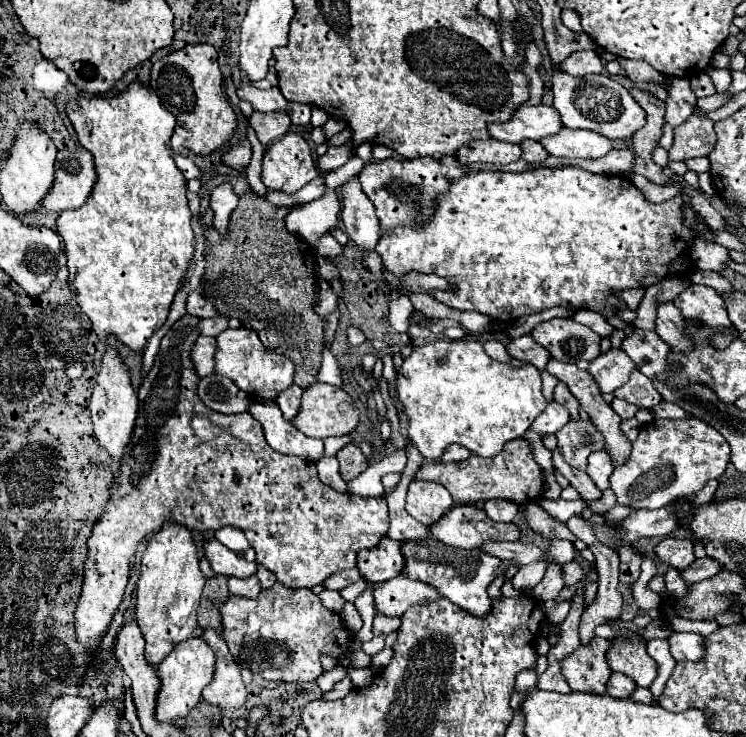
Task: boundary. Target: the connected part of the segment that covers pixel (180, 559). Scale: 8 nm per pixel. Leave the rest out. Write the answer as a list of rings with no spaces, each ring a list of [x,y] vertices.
[[[179,522],[163,524],[147,544],[135,590],[135,618],[147,642],[145,656],[153,666],[157,666],[179,642],[191,638],[191,632],[197,628],[197,608],[203,586],[205,576],[199,570],[199,550],[191,530]]]

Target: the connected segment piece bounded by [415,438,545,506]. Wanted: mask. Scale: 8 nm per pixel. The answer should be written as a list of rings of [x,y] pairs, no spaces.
[[[525,438],[509,440],[503,446],[503,452],[499,452],[497,456],[491,456],[491,458],[469,456],[467,460],[453,462],[453,464],[445,464],[445,462],[423,464],[417,470],[415,480],[431,480],[431,482],[445,486],[449,490],[449,494],[453,496],[455,504],[503,498],[503,500],[509,500],[509,502],[515,502],[521,506],[527,502],[537,502],[539,498],[543,498],[543,490],[545,490],[545,474],[543,474],[541,466],[535,462],[531,444]]]

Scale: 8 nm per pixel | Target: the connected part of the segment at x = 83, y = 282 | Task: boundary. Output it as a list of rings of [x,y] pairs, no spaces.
[[[137,82],[113,98],[91,96],[71,100],[67,116],[73,122],[77,140],[93,154],[99,176],[95,192],[91,192],[83,206],[65,210],[57,218],[57,232],[65,242],[71,296],[91,320],[99,340],[113,336],[133,352],[143,352],[153,330],[165,324],[195,250],[187,182],[167,146],[175,128],[175,116],[163,108],[153,90]]]

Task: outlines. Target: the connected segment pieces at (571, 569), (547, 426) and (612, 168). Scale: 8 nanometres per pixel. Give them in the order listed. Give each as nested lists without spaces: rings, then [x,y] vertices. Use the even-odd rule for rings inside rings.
[[[569,562],[569,564],[563,564],[563,580],[567,586],[573,586],[577,584],[581,578],[585,576],[583,568],[579,562]]]
[[[555,400],[533,420],[531,430],[537,432],[541,438],[547,434],[557,434],[559,428],[563,428],[569,422],[569,412],[557,404]]]
[[[625,148],[625,150],[613,150],[607,156],[597,158],[597,160],[561,160],[561,158],[551,156],[545,162],[545,166],[577,164],[577,166],[597,172],[597,174],[627,174],[627,172],[633,172],[633,154],[635,152],[631,152],[631,148]]]

